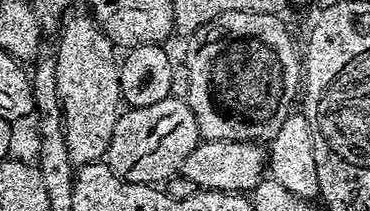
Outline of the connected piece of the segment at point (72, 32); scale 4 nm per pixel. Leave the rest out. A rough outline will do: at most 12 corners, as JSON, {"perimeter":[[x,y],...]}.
{"perimeter":[[92,16],[55,56],[67,155],[108,154],[123,109],[115,46]]}

